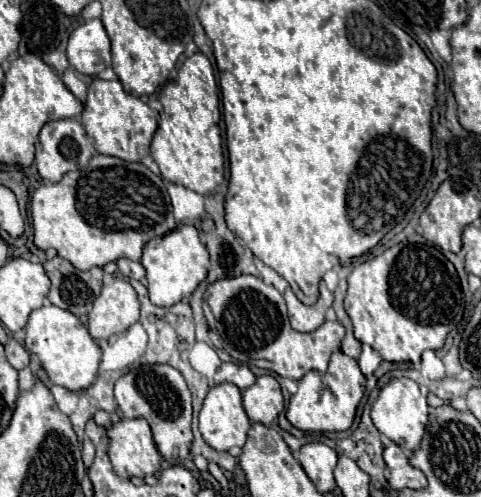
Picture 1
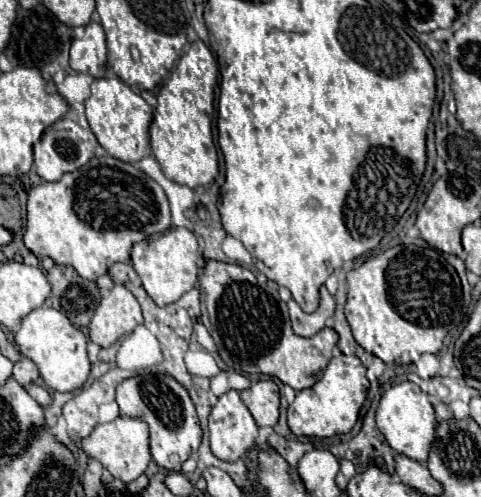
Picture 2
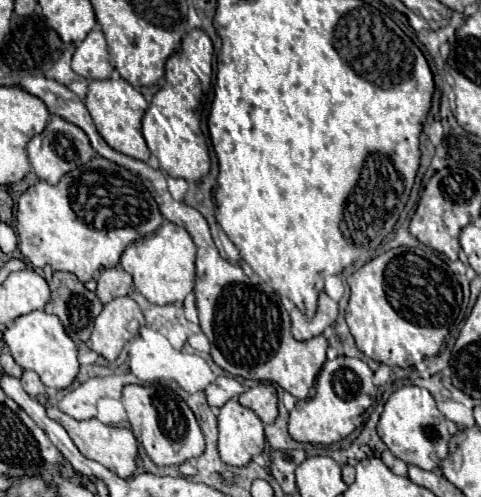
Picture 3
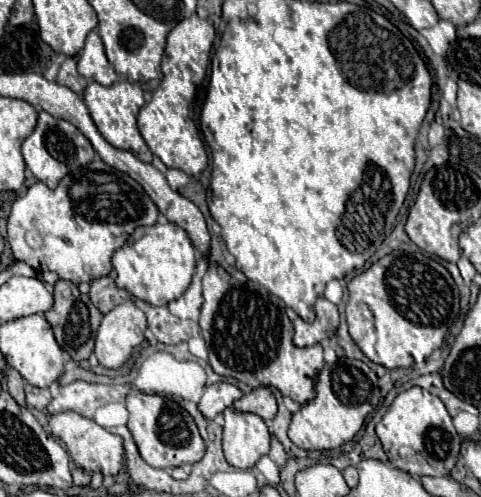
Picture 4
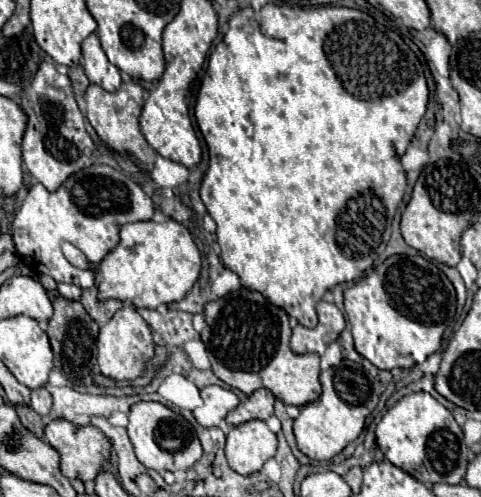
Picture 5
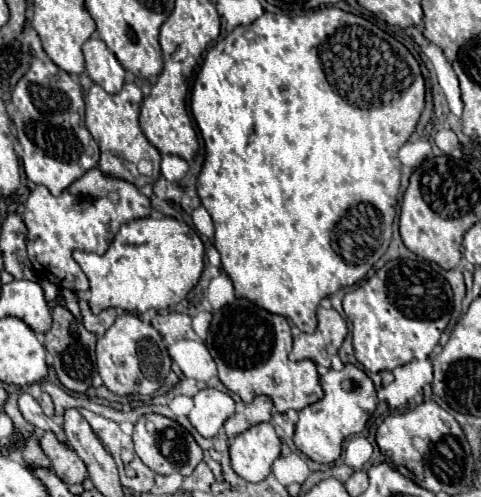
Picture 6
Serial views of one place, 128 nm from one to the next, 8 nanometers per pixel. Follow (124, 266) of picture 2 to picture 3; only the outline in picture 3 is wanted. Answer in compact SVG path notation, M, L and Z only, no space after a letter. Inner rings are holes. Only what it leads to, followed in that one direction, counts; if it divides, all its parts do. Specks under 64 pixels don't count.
M114 266L102 272L96 294L102 300L102 304L106 304L116 296L126 296L130 290L132 290L132 276L124 272L122 266Z

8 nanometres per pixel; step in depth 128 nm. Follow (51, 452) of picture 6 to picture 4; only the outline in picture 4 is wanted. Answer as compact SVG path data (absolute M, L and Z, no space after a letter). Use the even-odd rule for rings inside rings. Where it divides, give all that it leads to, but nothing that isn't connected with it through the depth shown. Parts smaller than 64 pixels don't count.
M62 412L62 414L52 414L48 420L48 428L52 436L64 442L66 450L74 458L76 466L88 470L88 472L102 472L104 476L116 476L122 470L124 464L124 442L120 436L104 430L98 426L94 420L84 418L76 412Z

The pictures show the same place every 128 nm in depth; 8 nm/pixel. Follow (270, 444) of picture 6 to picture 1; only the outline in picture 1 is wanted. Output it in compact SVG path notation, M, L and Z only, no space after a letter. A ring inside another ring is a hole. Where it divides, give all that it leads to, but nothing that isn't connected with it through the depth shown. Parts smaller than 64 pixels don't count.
M214 384L202 404L202 410L198 414L198 428L206 444L210 444L214 450L226 452L232 446L242 446L246 442L246 434L250 430L250 420L242 406L242 394L234 384Z

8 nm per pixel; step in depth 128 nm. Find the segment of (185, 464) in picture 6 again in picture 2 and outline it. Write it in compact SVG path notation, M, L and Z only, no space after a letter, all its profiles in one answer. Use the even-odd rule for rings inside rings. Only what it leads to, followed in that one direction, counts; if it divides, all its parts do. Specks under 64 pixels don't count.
M138 374L122 380L116 386L116 402L120 414L142 418L150 426L150 452L158 466L168 472L180 472L182 464L198 450L202 432L198 426L196 410L190 402L186 388L168 374Z

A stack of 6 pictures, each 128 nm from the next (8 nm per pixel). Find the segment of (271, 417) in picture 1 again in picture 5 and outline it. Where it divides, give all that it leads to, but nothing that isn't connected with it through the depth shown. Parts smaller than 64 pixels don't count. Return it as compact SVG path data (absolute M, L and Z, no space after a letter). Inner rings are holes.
M266 388L252 392L242 404L238 404L232 412L228 412L228 426L238 426L248 420L268 420L274 414L274 394Z

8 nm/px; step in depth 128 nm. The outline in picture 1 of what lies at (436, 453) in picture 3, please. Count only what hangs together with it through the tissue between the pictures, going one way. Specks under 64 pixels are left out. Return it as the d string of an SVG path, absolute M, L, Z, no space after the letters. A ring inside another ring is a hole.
M392 378L378 394L372 406L372 422L374 426L392 442L396 442L402 450L412 452L418 448L426 422L428 422L428 404L426 396L420 392L418 384L410 378Z

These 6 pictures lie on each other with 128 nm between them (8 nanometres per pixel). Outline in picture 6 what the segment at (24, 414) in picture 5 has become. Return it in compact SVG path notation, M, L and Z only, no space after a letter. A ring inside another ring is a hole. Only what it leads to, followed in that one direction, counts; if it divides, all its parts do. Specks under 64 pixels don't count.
M30 434L30 438L26 440L26 448L24 448L24 456L22 458L26 460L26 466L44 466L44 468L50 466L48 456L40 448L38 434Z

